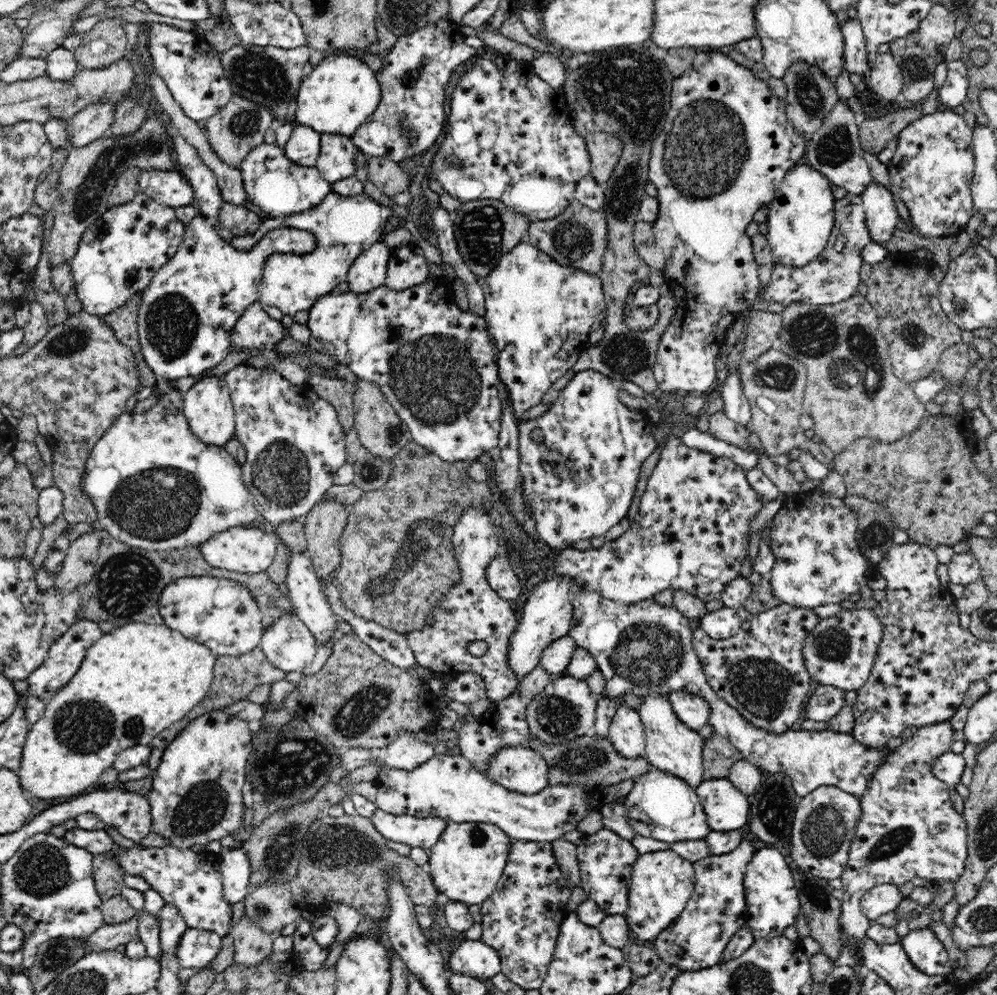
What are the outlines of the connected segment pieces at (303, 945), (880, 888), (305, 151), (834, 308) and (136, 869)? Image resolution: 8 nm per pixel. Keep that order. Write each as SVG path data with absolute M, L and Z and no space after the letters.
M301 917L294 930L293 950L301 958L301 963L306 971L318 970L328 958L331 948L322 948L311 935L311 923Z
M879 884L863 894L859 907L868 920L875 922L882 914L894 911L904 898L898 886Z
M295 123L292 135L283 150L291 162L315 167L321 151L321 134L308 126Z
M855 294L836 304L790 304L780 313L781 351L795 358L807 370L807 384L803 392L803 410L813 418L813 430L835 454L842 452L854 440L868 437L892 443L909 435L928 416L924 403L914 394L912 385L903 383L895 375L888 343L879 331L877 312L865 296Z
M75 827L68 830L64 838L68 843L74 844L75 848L86 849L93 855L113 854L118 859L118 865L122 867L122 871L128 875L138 876L146 880L152 889L159 892L165 904L175 906L186 921L187 928L206 929L207 931L218 933L222 938L224 935L230 934L232 928L230 926L232 905L228 904L223 897L223 880L220 867L221 855L212 854L206 850L198 853L192 849L178 849L172 847L172 845L164 847L142 847L139 844L135 844L132 848L123 848L114 842L104 829L86 830Z

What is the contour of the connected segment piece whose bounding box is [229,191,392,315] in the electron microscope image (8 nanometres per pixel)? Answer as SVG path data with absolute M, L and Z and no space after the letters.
M330 191L318 206L290 216L264 218L254 234L232 238L229 244L238 251L252 250L271 230L282 227L306 230L316 237L316 248L312 252L301 255L272 254L266 258L262 268L258 301L276 306L284 315L294 315L300 310L308 310L321 296L332 293L336 286L346 283L348 270L357 256L384 238L382 230L390 215L392 211L389 206L382 206L364 192L342 196Z

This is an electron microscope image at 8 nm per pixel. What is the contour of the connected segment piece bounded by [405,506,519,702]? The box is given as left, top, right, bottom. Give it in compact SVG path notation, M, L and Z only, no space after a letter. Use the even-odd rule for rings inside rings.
M472 506L462 512L454 524L452 536L455 560L461 572L460 582L452 586L448 594L442 596L442 600L432 608L432 626L405 634L419 666L437 674L453 676L460 672L477 672L485 682L487 698L496 702L506 700L519 685L518 675L514 669L510 669L509 664L510 636L517 630L518 616L511 602L498 597L486 579L486 566L501 550L503 541L500 535L494 518L481 506ZM477 640L488 645L488 652L480 658L468 652L467 643Z

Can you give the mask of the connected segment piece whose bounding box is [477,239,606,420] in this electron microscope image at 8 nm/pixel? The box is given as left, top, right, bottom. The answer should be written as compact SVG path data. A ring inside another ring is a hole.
M524 239L511 252L502 256L488 276L477 279L484 291L484 318L496 355L499 379L508 389L508 399L516 419L522 420L522 414L541 403L542 396L550 386L571 370L582 351L589 346L591 326L606 306L600 274L594 275L578 267L561 265Z

